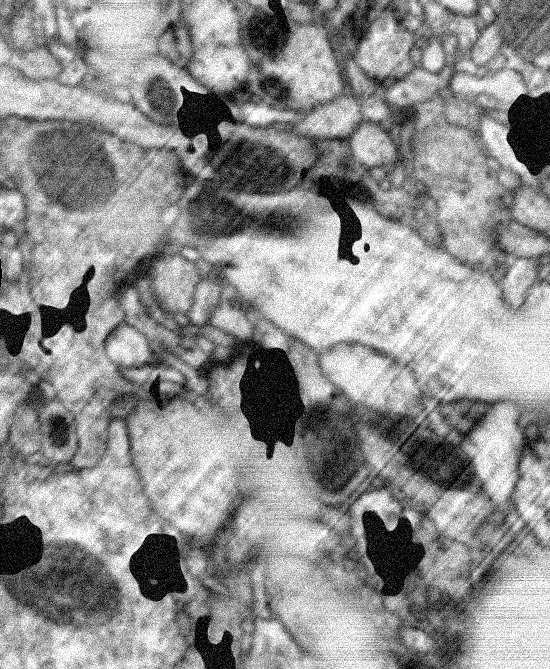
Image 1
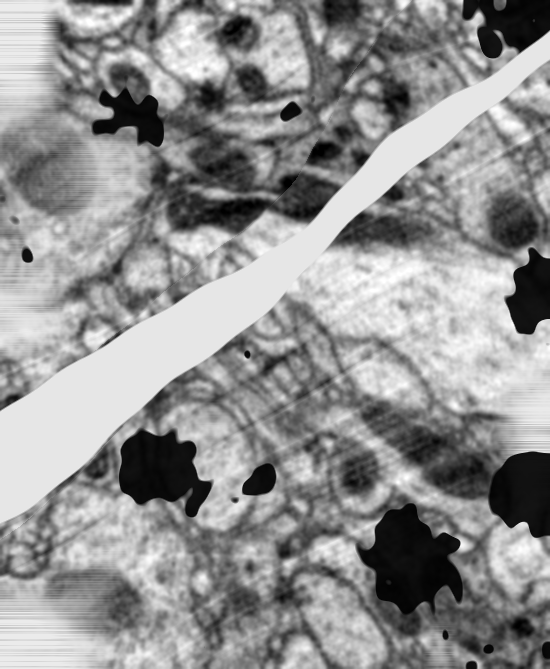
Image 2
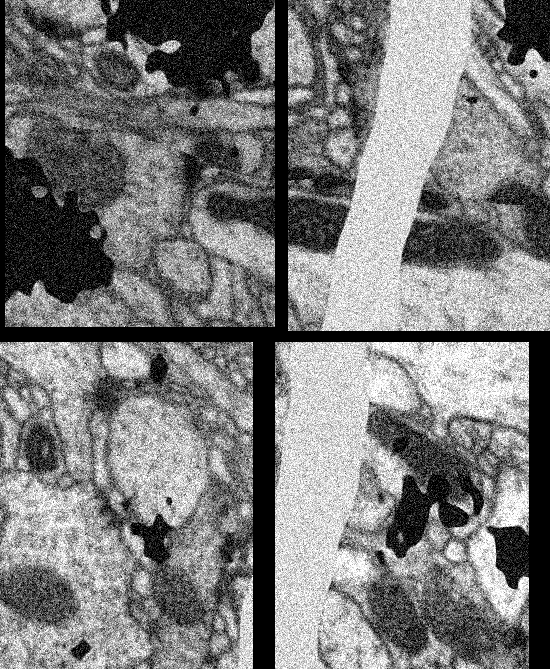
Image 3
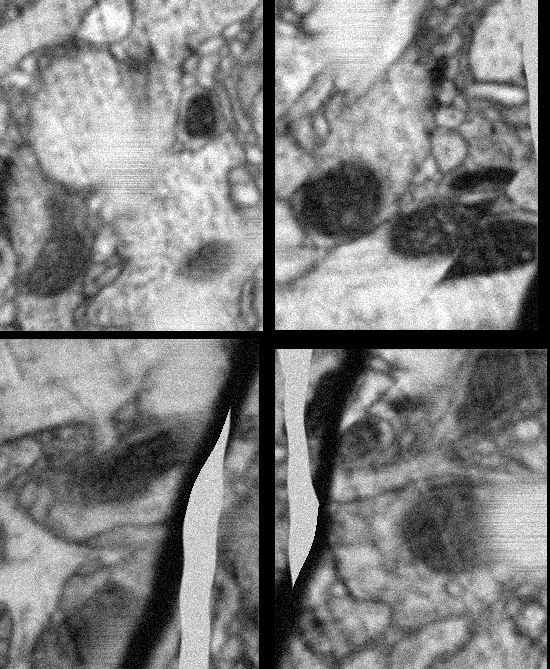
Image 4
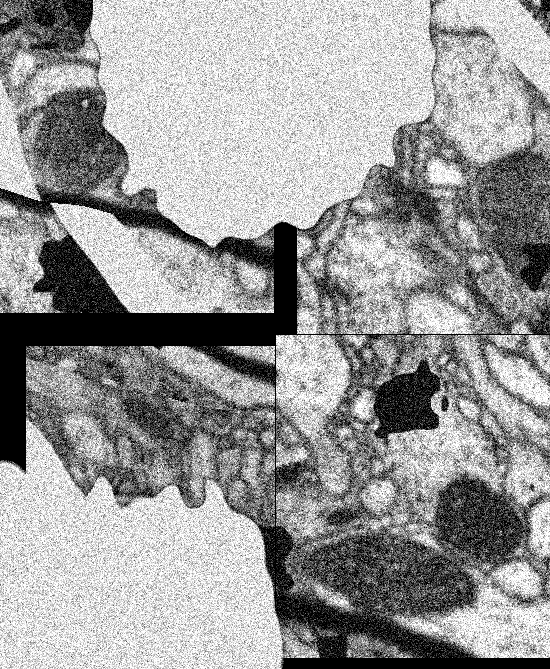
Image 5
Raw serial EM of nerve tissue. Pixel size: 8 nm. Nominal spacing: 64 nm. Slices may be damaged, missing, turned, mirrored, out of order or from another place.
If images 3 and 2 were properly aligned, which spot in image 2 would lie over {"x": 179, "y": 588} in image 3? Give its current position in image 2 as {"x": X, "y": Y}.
{"x": 240, "y": 584}

